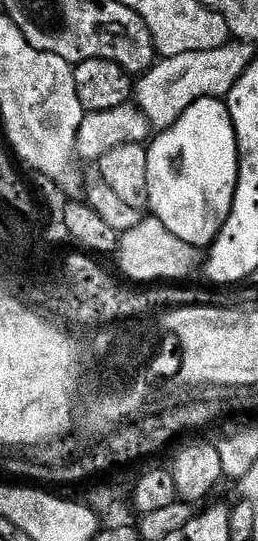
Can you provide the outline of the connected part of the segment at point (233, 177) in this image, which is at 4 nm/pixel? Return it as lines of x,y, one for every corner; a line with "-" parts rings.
203,99
196,101
190,109
186,109
186,113
182,113
182,117
172,127
168,127
165,131
159,132
155,136
157,139
151,140
152,147
147,148
148,153
148,207
151,214
155,218
162,221
162,225
166,225
166,229
170,229
170,233
174,233
174,237
178,237
182,241
186,241
191,247
197,249
207,249
211,247
216,239
217,233
224,228
224,222
230,217
232,206
234,205
234,197
236,196
236,186
242,174
242,144
236,137
236,130
232,124
232,118
228,112
228,104
224,99

